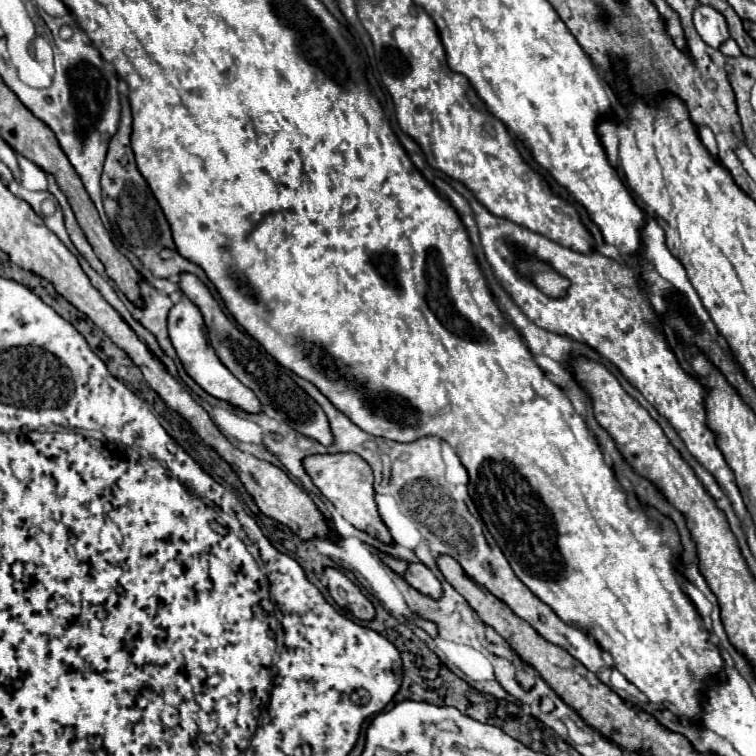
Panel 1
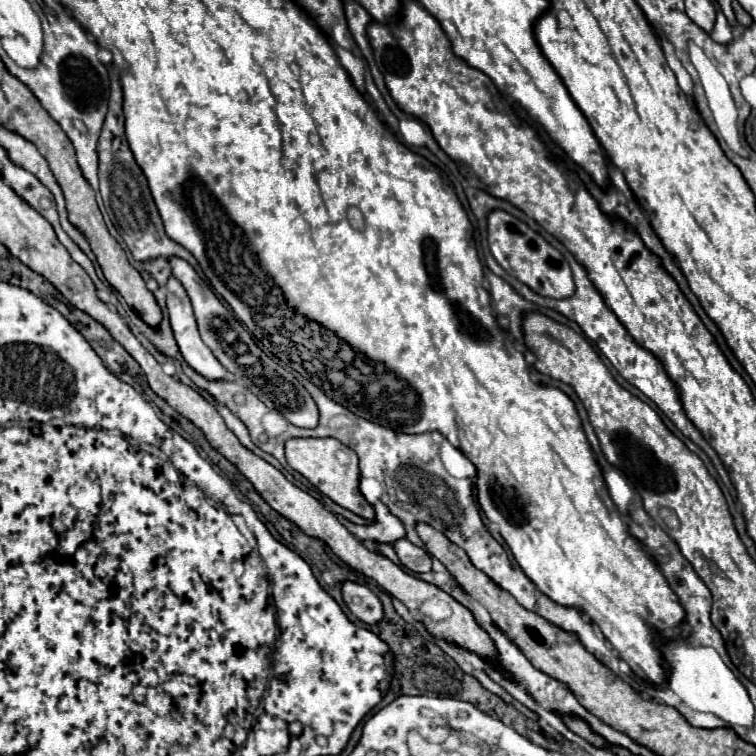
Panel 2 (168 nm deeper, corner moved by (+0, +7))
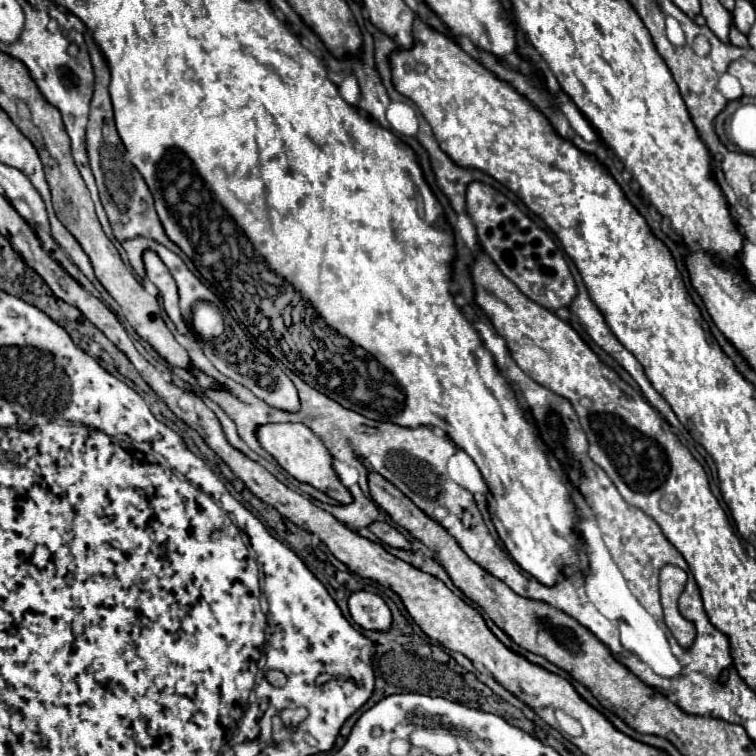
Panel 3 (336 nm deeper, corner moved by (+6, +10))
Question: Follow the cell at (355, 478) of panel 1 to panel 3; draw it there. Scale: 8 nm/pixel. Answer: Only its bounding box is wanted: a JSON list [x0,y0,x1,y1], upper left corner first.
[255,423,351,503]

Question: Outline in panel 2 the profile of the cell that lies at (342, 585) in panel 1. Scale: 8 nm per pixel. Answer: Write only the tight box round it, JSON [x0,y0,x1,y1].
[341,580,383,624]

